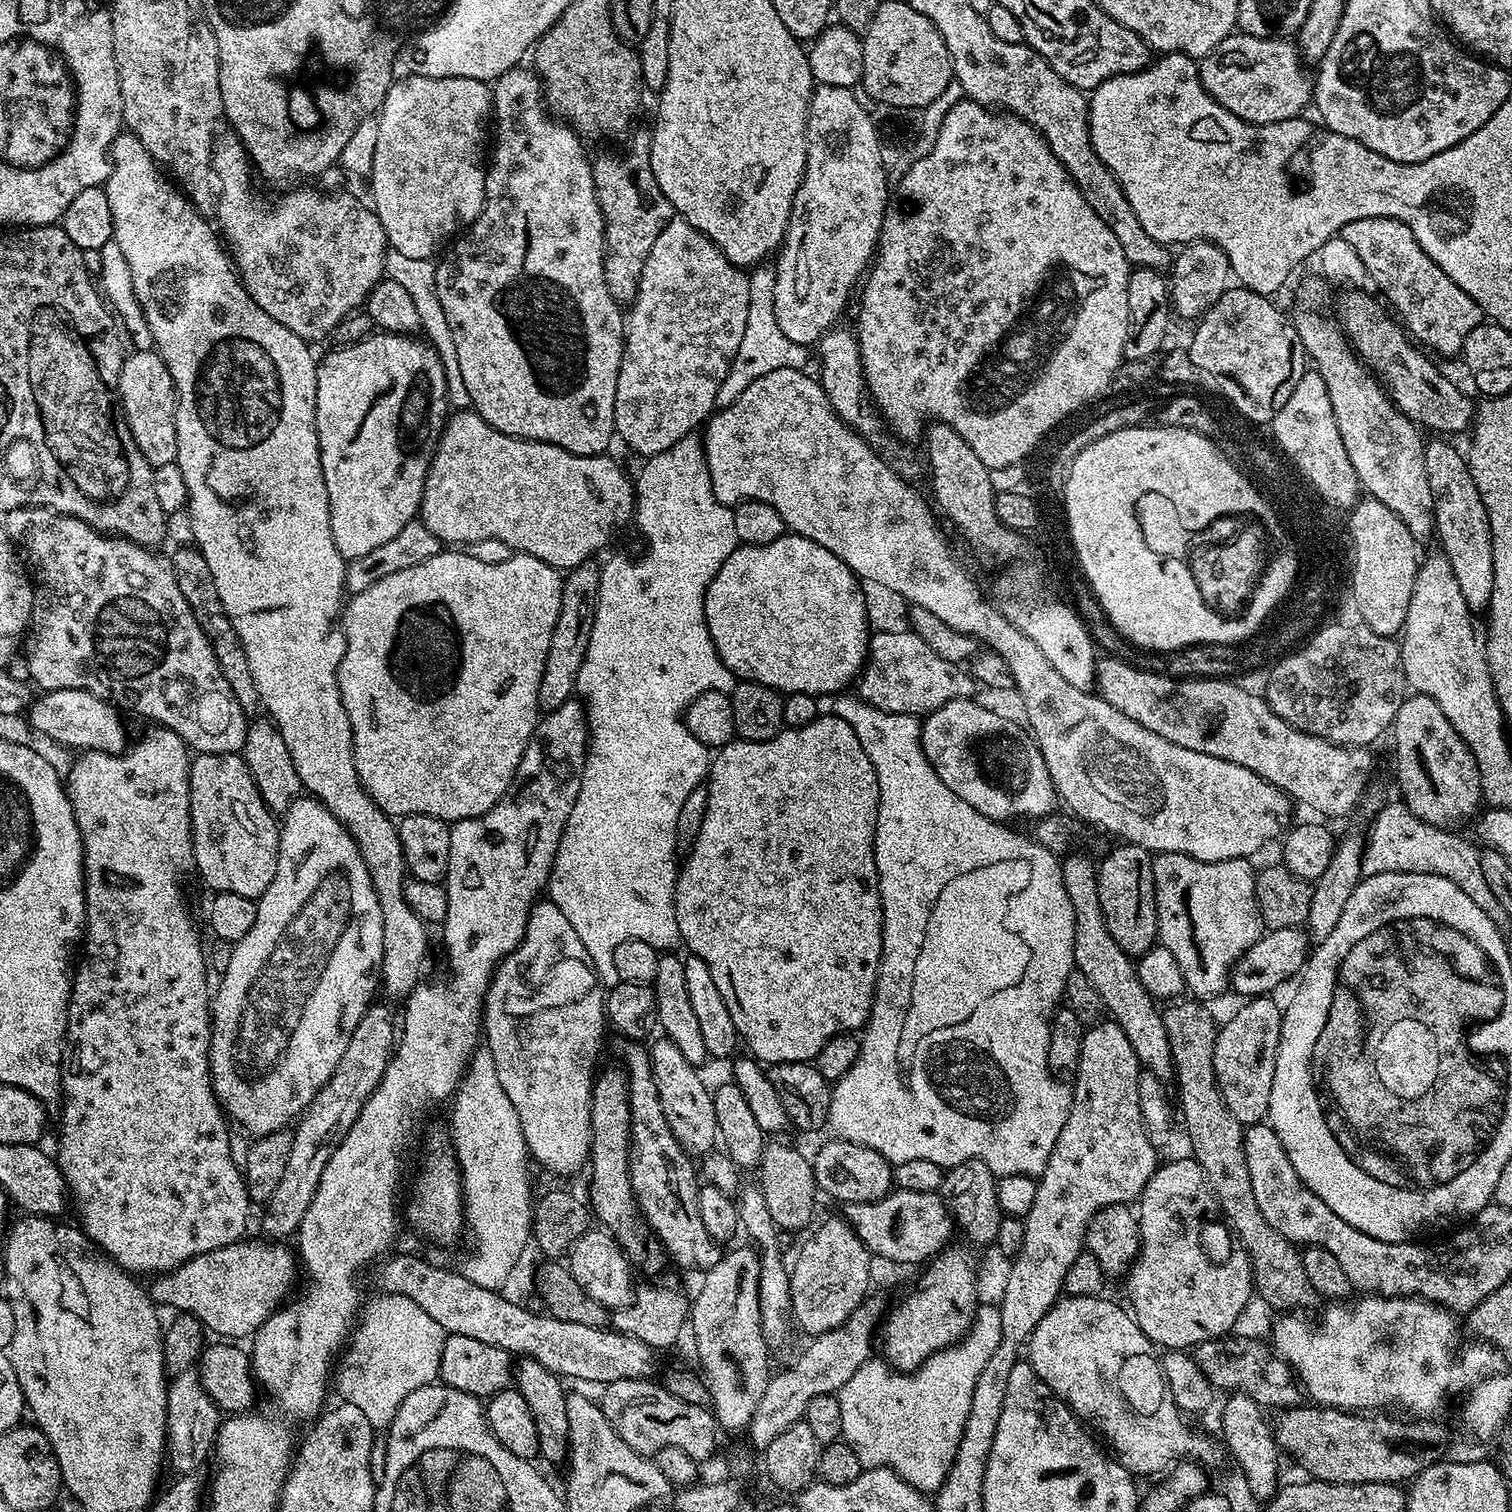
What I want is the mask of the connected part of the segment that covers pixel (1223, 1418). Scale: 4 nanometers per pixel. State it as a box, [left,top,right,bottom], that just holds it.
[1220,1391,1281,1502]

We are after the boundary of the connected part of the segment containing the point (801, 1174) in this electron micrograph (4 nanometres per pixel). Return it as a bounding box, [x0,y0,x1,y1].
[758,1138,818,1229]

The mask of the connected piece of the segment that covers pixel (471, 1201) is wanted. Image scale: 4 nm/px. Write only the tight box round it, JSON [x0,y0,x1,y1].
[450,1046,534,1290]

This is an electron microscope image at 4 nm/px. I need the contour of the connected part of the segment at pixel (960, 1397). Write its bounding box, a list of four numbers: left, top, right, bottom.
[838,1303,1002,1494]

